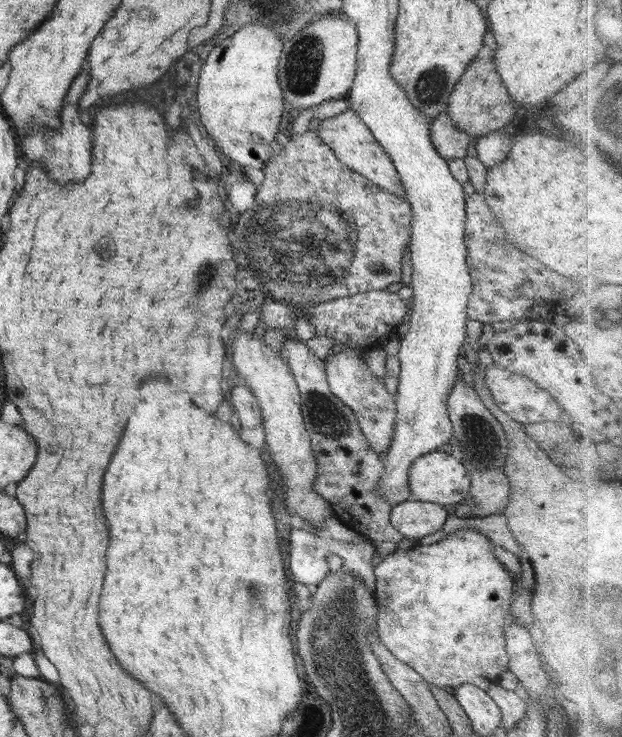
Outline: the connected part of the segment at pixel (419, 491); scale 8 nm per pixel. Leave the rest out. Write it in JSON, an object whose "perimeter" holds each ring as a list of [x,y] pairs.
{"perimeter":[[[438,450],[422,455],[412,462],[408,469],[408,482],[414,500],[433,502],[450,509],[468,497],[471,473],[455,453],[449,454]]]}

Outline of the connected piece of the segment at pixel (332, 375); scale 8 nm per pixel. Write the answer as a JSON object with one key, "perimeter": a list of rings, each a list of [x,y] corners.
{"perimeter":[[[342,350],[326,356],[325,371],[332,394],[354,411],[358,417],[360,430],[364,433],[371,448],[379,453],[386,453],[392,444],[392,430],[396,424],[395,396],[388,392],[384,380],[378,379],[364,363],[362,351]]]}

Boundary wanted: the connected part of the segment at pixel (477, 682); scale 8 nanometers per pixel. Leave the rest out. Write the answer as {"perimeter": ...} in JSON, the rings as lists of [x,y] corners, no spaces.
{"perimeter":[[[462,528],[452,534],[442,538],[440,541],[431,545],[421,545],[415,543],[411,550],[396,549],[394,552],[386,555],[382,561],[373,567],[375,576],[375,590],[373,592],[377,602],[378,610],[378,628],[377,632],[381,642],[386,644],[390,652],[410,666],[421,678],[429,685],[438,688],[458,688],[461,685],[473,685],[486,690],[491,685],[499,683],[500,674],[509,671],[509,658],[504,647],[504,622],[507,621],[508,610],[511,610],[513,594],[515,588],[515,579],[508,574],[505,568],[494,556],[494,544],[474,528]]]}

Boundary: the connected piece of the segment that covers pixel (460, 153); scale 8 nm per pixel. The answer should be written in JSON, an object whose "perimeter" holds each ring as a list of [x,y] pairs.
{"perimeter":[[[447,112],[436,115],[430,123],[429,130],[432,145],[446,161],[454,158],[463,160],[464,156],[468,154],[468,147],[473,142],[471,137],[459,130],[457,126]]]}

